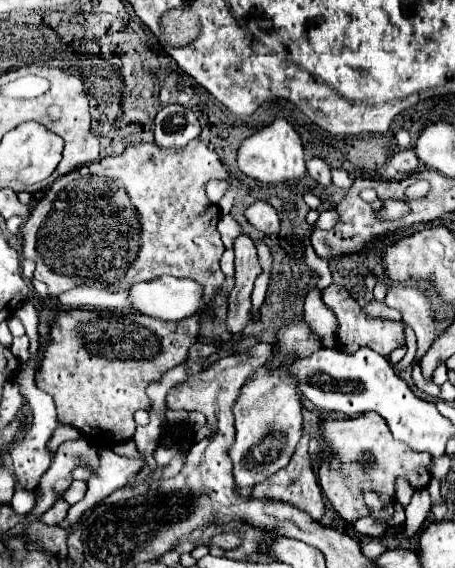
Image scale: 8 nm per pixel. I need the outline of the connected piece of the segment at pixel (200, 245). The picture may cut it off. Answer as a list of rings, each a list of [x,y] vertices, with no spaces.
[[[193,140],[183,152],[161,150],[155,144],[129,146],[119,156],[85,164],[51,184],[21,226],[23,256],[35,262],[35,278],[49,286],[51,296],[77,286],[77,278],[87,286],[99,284],[109,290],[129,290],[137,282],[169,274],[199,280],[209,298],[225,282],[219,270],[219,258],[225,246],[217,232],[221,210],[207,198],[205,184],[227,178],[229,172],[219,156],[201,140]]]

